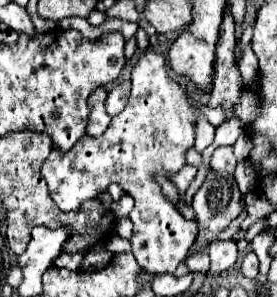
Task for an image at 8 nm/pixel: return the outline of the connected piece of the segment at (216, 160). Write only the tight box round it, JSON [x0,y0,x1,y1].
[212,146,236,174]

